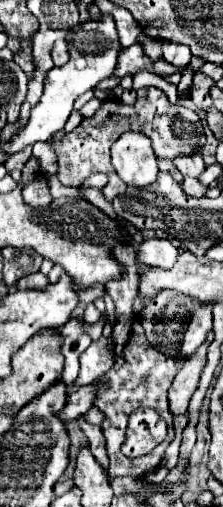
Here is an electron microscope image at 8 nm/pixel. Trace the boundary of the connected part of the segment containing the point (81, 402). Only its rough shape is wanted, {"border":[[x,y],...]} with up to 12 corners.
{"border":[[84,386],[70,394],[58,416],[64,422],[84,416],[94,406],[98,388]]}

